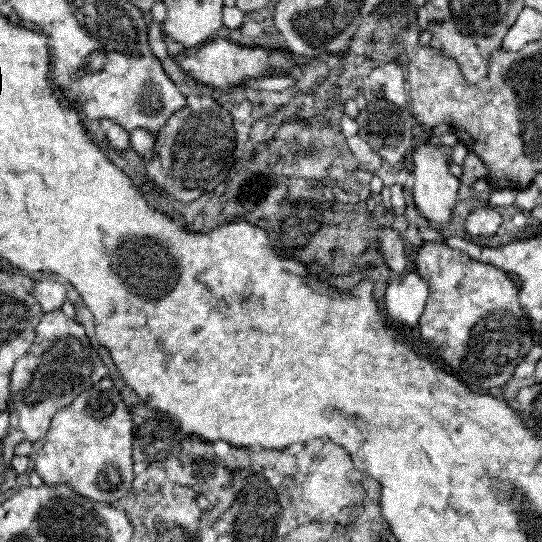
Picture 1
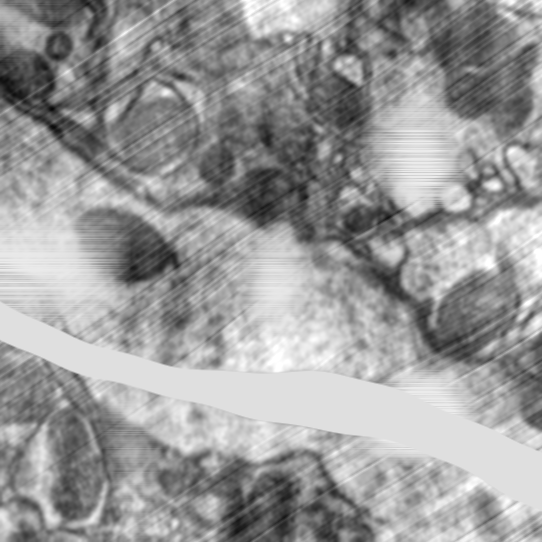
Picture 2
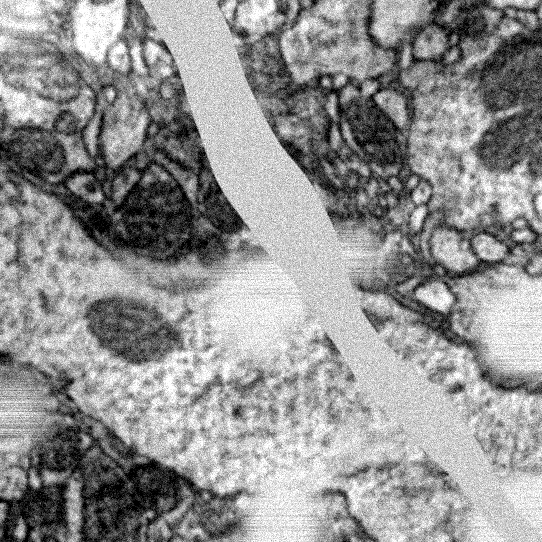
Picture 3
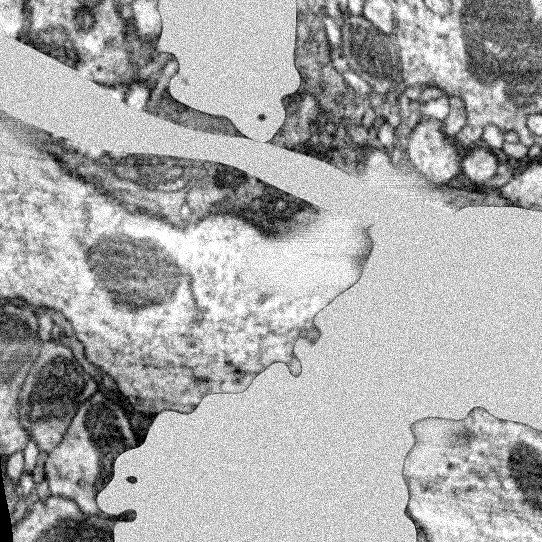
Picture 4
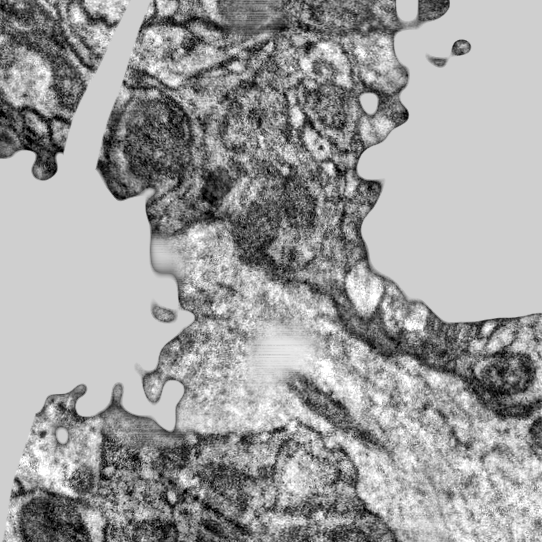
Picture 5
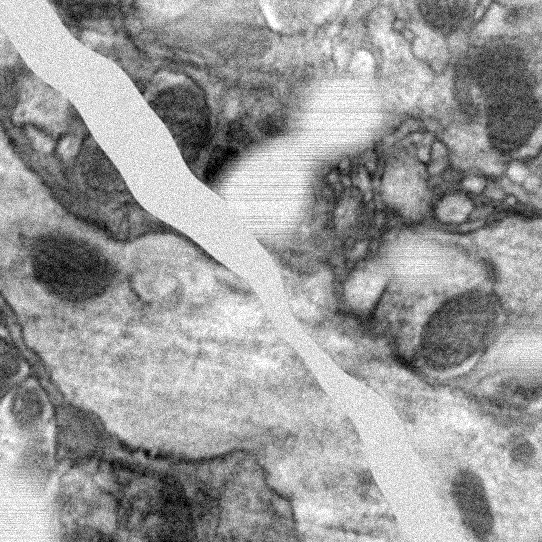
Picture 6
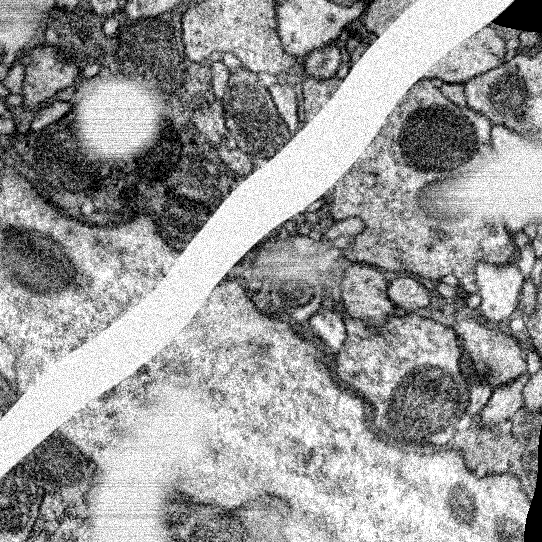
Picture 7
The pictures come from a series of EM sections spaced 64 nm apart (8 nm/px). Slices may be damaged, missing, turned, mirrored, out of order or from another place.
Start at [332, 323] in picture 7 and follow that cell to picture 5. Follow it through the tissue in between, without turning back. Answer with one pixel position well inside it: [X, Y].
[364, 289]

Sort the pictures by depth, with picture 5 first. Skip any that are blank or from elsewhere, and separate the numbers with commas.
5, 1, 6, 4, 2, 3, 7

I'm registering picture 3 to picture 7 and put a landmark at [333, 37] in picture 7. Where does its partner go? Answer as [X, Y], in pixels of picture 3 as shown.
[437, 23]

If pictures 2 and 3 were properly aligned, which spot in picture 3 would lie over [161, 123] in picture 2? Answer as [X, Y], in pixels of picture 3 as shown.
[161, 208]

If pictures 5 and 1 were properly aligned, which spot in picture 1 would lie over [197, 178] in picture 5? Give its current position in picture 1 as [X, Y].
[236, 185]

